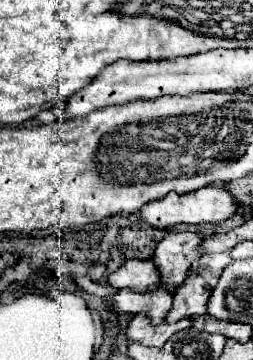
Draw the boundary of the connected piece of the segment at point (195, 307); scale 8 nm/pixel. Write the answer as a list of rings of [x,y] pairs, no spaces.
[[[230,252],[224,254],[204,254],[200,256],[190,272],[186,282],[174,292],[174,302],[164,322],[172,324],[180,318],[200,316],[206,312],[206,300],[220,278],[220,272],[230,264]]]

